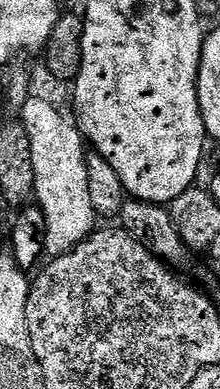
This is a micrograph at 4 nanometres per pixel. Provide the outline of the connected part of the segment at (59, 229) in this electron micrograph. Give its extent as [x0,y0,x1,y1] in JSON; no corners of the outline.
[20,98,96,258]

